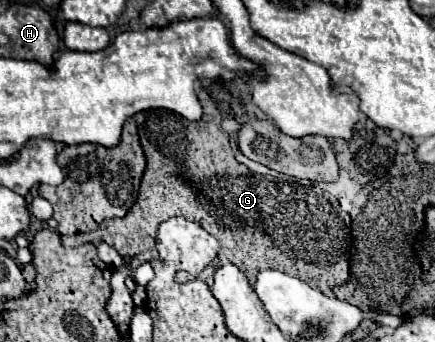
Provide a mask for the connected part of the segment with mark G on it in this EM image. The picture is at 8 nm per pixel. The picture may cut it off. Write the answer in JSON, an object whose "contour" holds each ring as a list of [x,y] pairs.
{"contour":[[[204,92],[204,118],[200,122],[190,122],[186,118],[166,118],[166,110],[146,110],[134,116],[140,142],[146,154],[146,172],[142,176],[142,186],[138,192],[138,200],[132,210],[120,220],[106,220],[100,224],[96,232],[90,234],[76,234],[72,238],[62,236],[62,242],[74,246],[82,242],[94,242],[100,238],[102,242],[110,244],[122,256],[128,256],[132,268],[158,258],[156,254],[156,228],[160,222],[168,220],[170,216],[184,216],[192,222],[198,222],[204,230],[208,230],[218,242],[220,252],[218,258],[232,262],[238,266],[248,282],[254,286],[258,270],[274,268],[282,270],[284,274],[302,278],[310,286],[318,286],[322,292],[346,284],[350,280],[350,246],[352,230],[350,230],[350,216],[340,208],[336,188],[330,188],[324,182],[310,182],[310,180],[292,180],[290,182],[276,182],[270,176],[254,174],[246,166],[238,164],[230,146],[228,132],[220,126],[222,118],[212,102],[212,98]]]}

